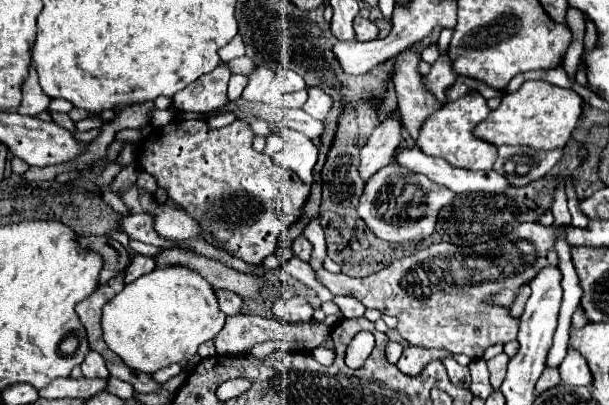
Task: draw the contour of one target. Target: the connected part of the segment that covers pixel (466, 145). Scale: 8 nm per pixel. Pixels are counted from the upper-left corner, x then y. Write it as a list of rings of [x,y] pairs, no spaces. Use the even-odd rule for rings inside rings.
[[[470,91],[464,97],[460,97],[454,103],[446,103],[438,113],[428,117],[428,123],[424,123],[420,137],[416,141],[416,147],[420,147],[426,155],[442,157],[454,167],[462,169],[492,169],[498,157],[496,145],[490,145],[488,141],[474,135],[474,127],[488,117],[492,109],[488,107],[488,101],[480,95],[480,91]]]

